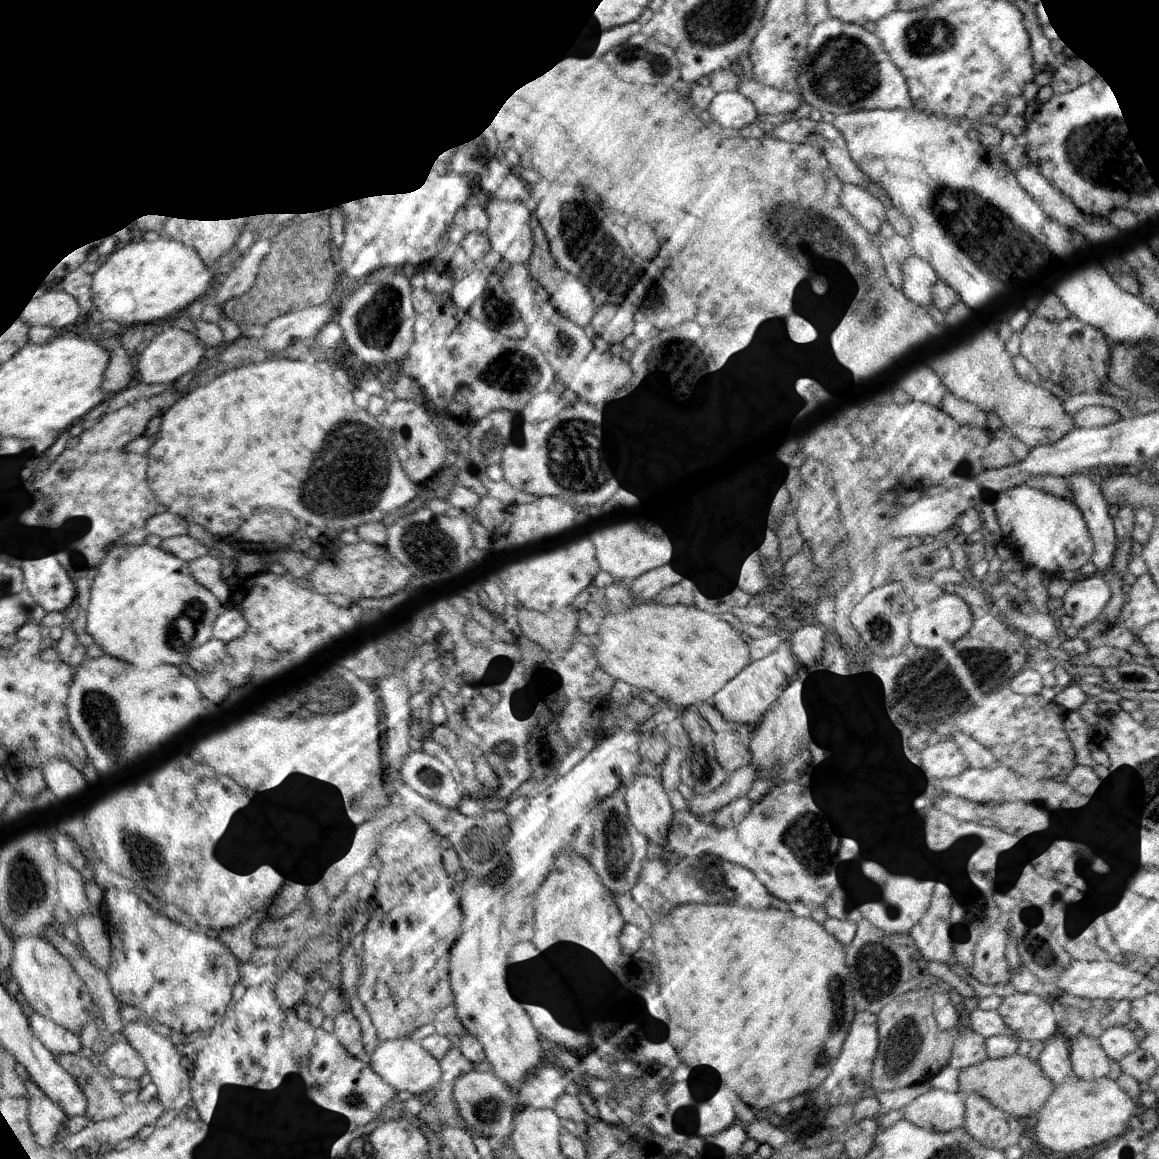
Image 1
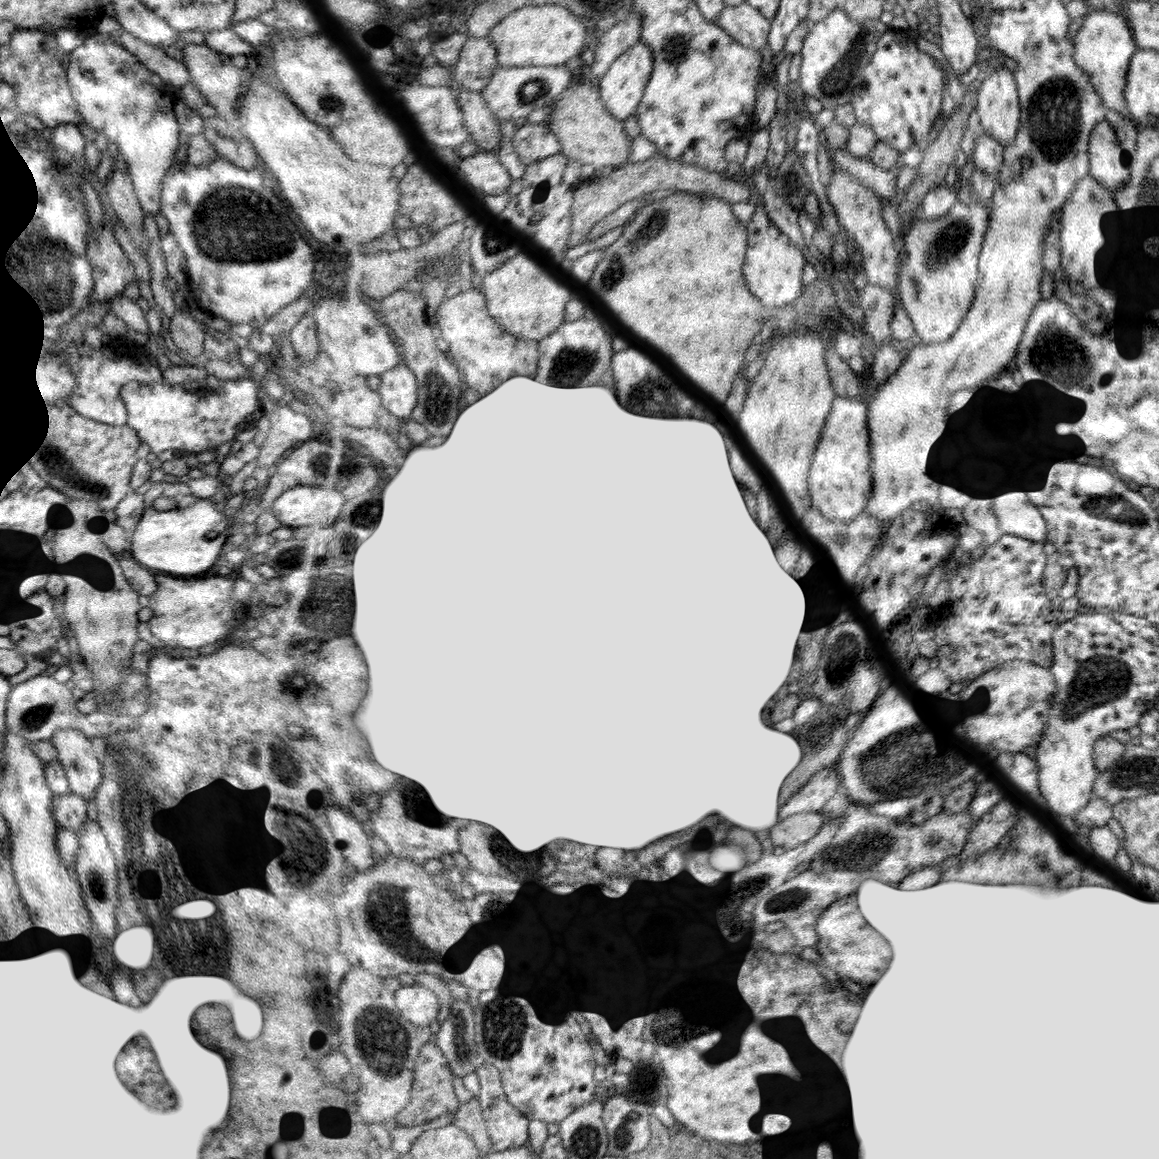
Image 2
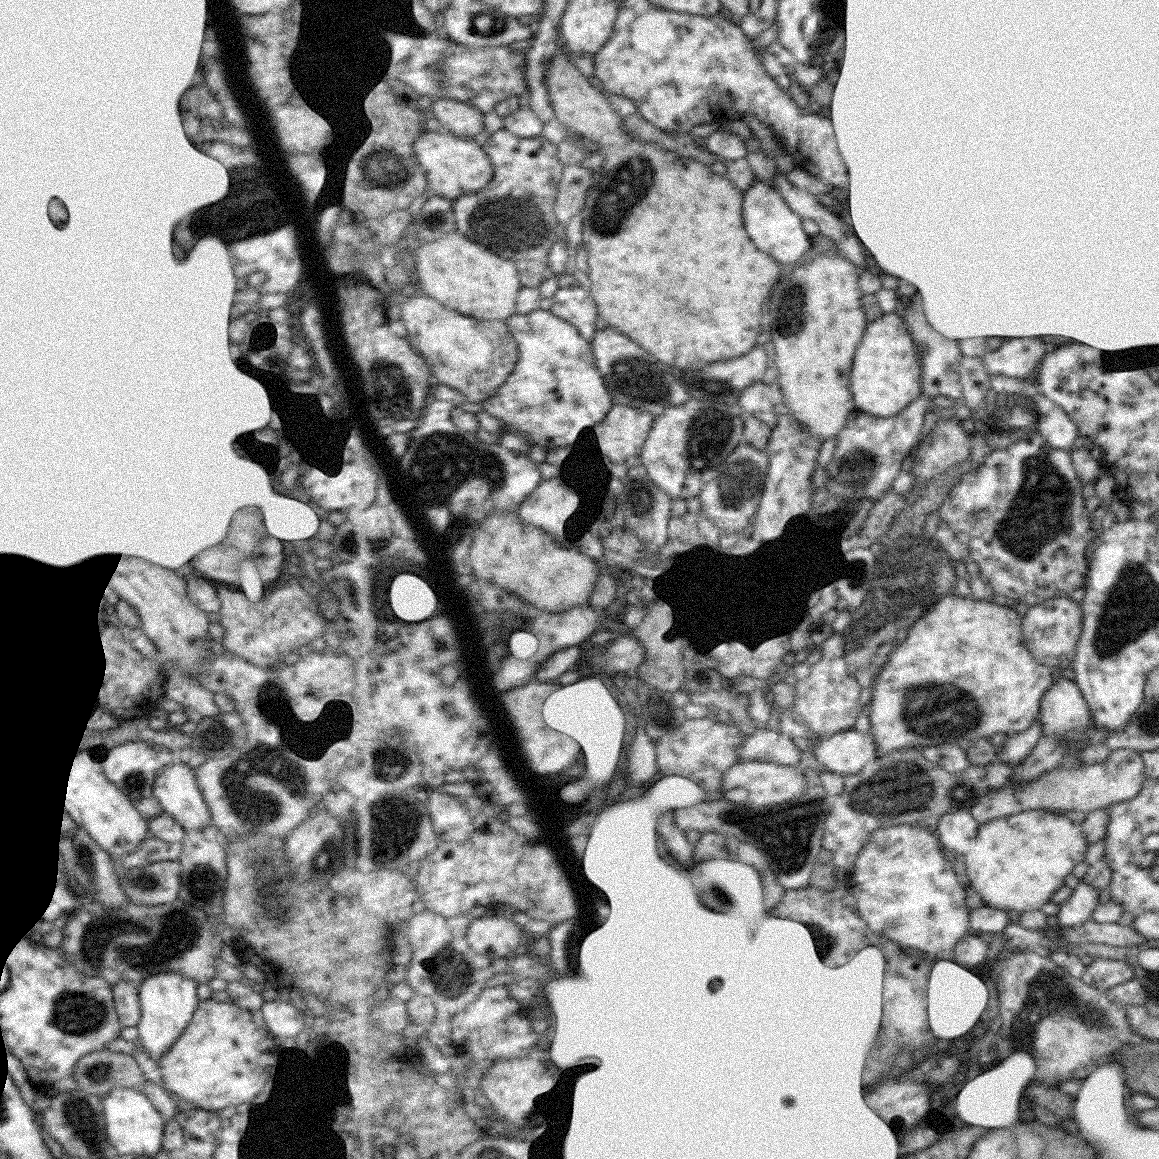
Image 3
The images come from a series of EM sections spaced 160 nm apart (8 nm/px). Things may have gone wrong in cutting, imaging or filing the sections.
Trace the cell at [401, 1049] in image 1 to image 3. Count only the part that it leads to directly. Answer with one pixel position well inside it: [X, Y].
[1054, 424]

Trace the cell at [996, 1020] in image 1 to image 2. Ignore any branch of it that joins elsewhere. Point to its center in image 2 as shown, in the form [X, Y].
[485, 129]

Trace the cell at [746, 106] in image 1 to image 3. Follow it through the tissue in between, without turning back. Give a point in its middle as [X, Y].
[281, 1020]

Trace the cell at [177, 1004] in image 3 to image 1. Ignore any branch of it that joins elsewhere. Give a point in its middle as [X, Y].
[969, 215]

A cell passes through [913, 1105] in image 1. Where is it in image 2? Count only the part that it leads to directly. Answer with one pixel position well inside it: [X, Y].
[626, 80]

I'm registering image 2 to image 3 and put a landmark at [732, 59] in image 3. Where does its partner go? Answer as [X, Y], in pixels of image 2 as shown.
[767, 80]

